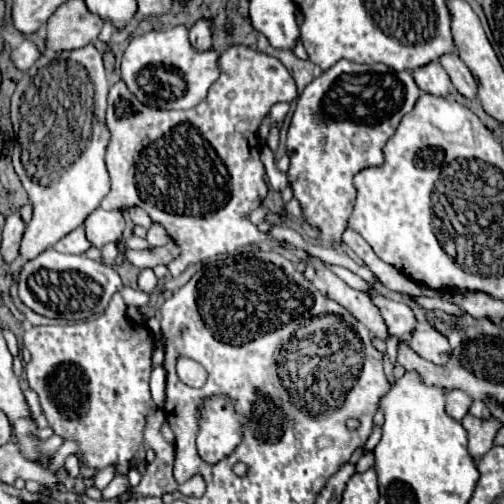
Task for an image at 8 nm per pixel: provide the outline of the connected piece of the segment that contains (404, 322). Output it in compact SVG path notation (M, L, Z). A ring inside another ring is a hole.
M366 292L372 300L372 304L380 310L384 322L388 327L388 340L386 342L386 352L393 365L397 359L397 339L400 336L408 336L412 330L414 330L414 324L416 324L416 318L414 318L414 312L402 304L402 302L394 302L378 292Z

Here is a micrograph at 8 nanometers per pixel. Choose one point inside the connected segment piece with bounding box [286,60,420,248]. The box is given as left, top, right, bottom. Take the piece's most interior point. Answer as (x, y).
(344, 117)

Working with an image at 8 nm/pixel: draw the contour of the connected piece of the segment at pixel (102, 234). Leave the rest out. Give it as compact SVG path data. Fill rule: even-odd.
M94 210L84 222L86 238L92 246L102 248L108 242L118 242L124 232L124 216L120 210Z

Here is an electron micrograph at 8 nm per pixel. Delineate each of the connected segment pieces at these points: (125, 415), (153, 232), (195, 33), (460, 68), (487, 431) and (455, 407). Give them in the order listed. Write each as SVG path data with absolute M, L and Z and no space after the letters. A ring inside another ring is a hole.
M114 294L100 316L74 324L34 326L26 330L22 342L32 354L30 364L46 364L46 376L34 388L54 434L76 440L78 456L88 468L114 466L116 476L128 474L130 460L144 442L146 418L158 410L148 388L154 352L148 326L130 320L122 296Z
M152 224L150 230L148 230L148 236L146 240L150 242L150 246L164 246L170 242L170 236L166 236L166 230L158 224Z
M198 20L190 28L190 44L198 52L204 52L204 50L212 48L212 34L210 34L210 22L208 20Z
M456 52L442 54L438 60L444 66L444 70L448 72L454 88L466 98L476 98L476 80L474 80L474 76L470 76L470 70L466 68L466 64L462 64L458 54Z
M470 414L462 420L462 426L468 432L468 450L476 462L492 448L492 444L494 444L492 440L494 440L498 428L502 428L502 424L496 418L478 420Z
M450 390L446 394L446 414L454 420L462 420L470 410L472 398L462 390Z

